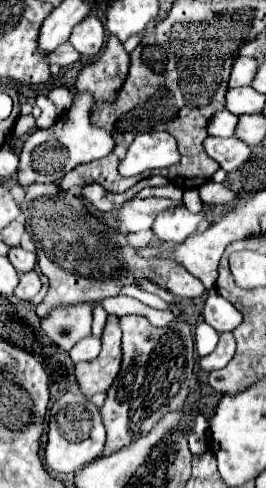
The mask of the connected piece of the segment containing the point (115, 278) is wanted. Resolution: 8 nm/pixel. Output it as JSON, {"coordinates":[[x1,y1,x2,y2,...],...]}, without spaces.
{"coordinates":[[33,184,25,190,21,210,27,218,27,232,37,248,37,264,49,278,49,292,37,306,37,314,45,316,57,304,101,302,105,296,117,296,125,286,137,286,139,280,149,280,155,286,181,296,197,298,205,292,199,278,189,274,171,258,145,258,137,248,125,242,125,234,107,226,89,212,85,198,61,190,53,184]]}

